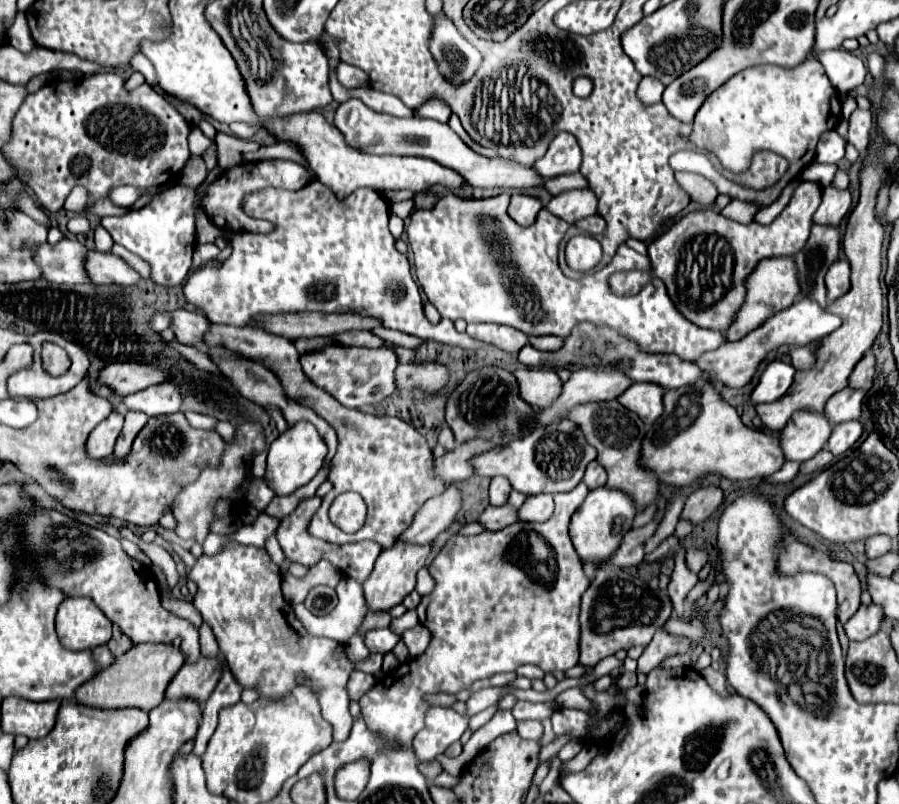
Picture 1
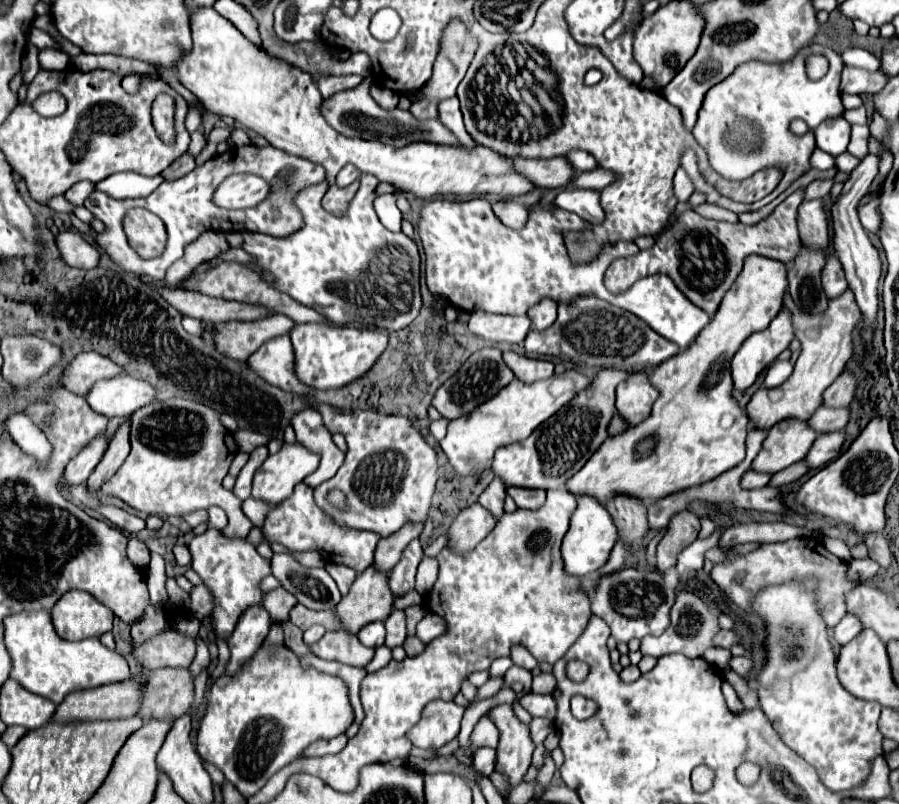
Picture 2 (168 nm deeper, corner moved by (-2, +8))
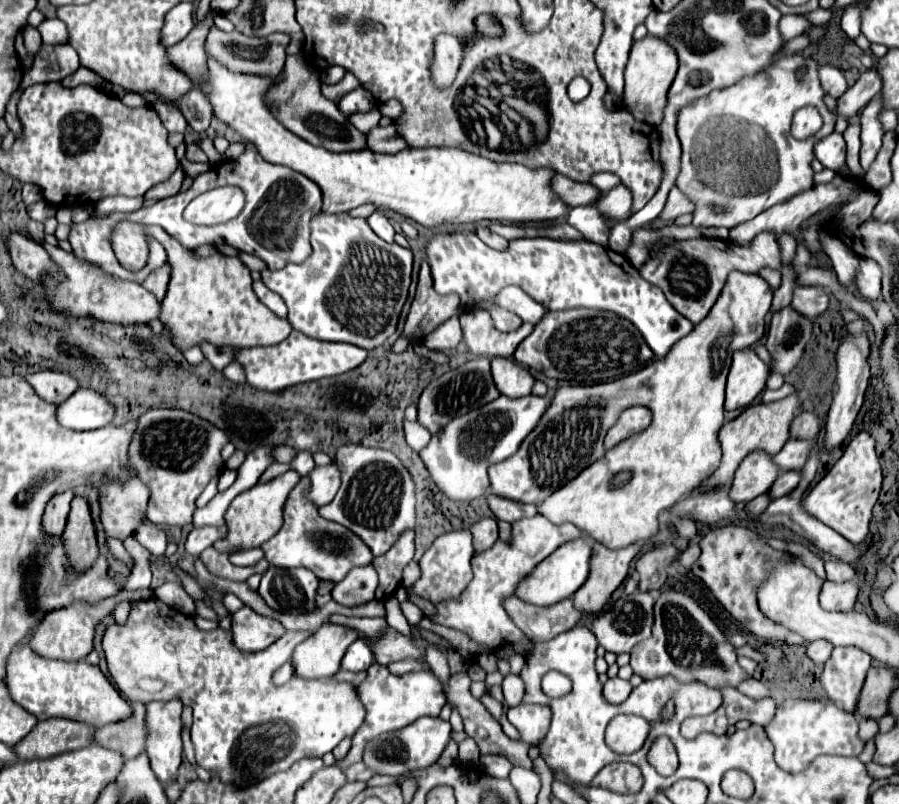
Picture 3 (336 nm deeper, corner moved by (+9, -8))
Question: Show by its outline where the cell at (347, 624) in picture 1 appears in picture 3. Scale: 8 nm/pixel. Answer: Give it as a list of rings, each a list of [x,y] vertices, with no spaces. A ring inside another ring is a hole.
[[[286,662],[284,666],[280,666],[274,674],[272,674],[272,684],[284,684],[284,682],[288,682],[290,678],[294,676],[294,668],[292,668],[292,664],[290,662]]]

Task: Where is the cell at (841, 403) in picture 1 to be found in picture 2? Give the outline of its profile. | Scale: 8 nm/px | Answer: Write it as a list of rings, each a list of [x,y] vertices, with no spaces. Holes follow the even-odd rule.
[[[821,406],[811,418],[809,422],[813,424],[813,428],[817,432],[833,432],[833,430],[843,430],[849,424],[849,416],[851,410],[849,406],[843,408],[829,408],[829,406]]]

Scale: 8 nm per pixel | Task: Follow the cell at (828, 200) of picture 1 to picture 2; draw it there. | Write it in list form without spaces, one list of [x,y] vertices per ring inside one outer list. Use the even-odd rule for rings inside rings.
[[[825,198],[805,200],[799,206],[799,234],[803,244],[811,244],[811,248],[825,248],[829,244],[829,228],[827,228],[827,202]]]

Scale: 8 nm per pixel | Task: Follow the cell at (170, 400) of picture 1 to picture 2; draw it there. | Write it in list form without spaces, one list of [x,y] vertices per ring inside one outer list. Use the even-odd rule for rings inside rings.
[[[127,374],[115,380],[101,380],[99,384],[95,384],[95,388],[91,388],[87,396],[87,402],[95,412],[113,418],[131,416],[135,410],[155,402],[155,396],[157,392],[153,384]]]

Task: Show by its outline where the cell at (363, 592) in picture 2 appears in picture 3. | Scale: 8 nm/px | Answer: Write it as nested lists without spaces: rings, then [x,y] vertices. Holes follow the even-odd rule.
[[[322,624],[308,640],[294,648],[290,658],[298,678],[330,678],[340,670],[346,648],[356,640],[356,632],[340,624]]]

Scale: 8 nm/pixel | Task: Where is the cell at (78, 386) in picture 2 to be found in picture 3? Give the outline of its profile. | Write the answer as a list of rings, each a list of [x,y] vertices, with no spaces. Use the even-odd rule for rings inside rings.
[[[42,370],[34,374],[26,374],[24,380],[34,388],[34,392],[52,404],[64,402],[72,392],[78,390],[78,382],[64,374],[64,372],[52,372],[52,370]]]

